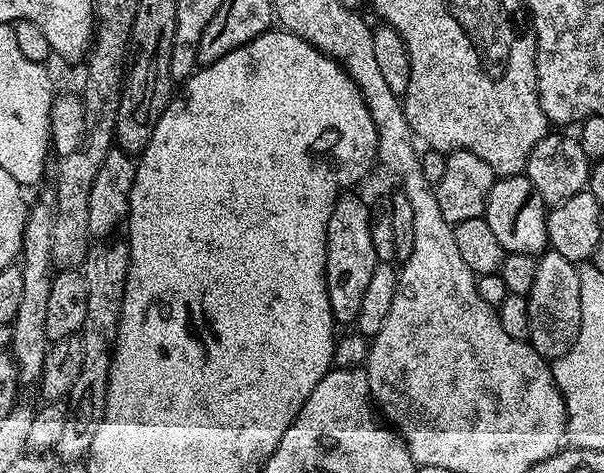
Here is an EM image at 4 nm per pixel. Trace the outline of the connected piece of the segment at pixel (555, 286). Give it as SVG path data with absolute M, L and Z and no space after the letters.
M548 249L537 261L537 280L526 297L529 304L529 341L542 358L565 356L581 332L581 280L579 266Z

